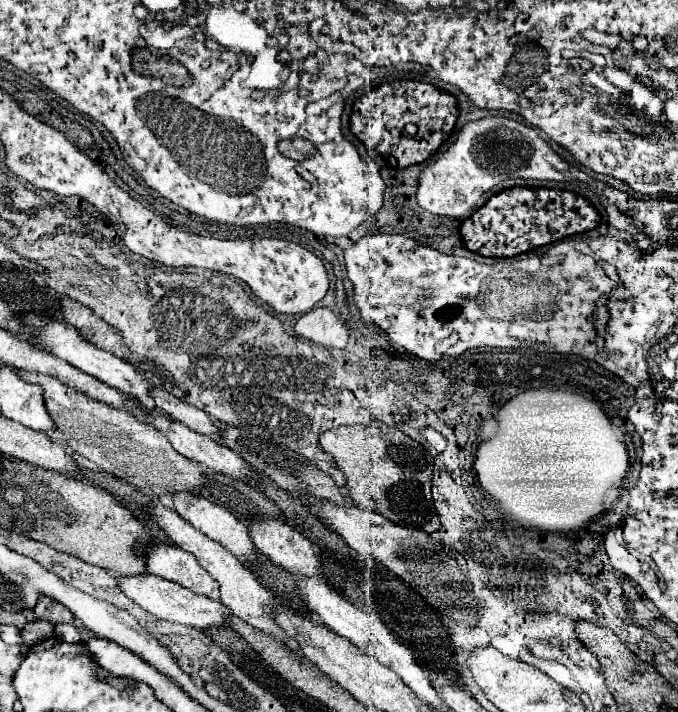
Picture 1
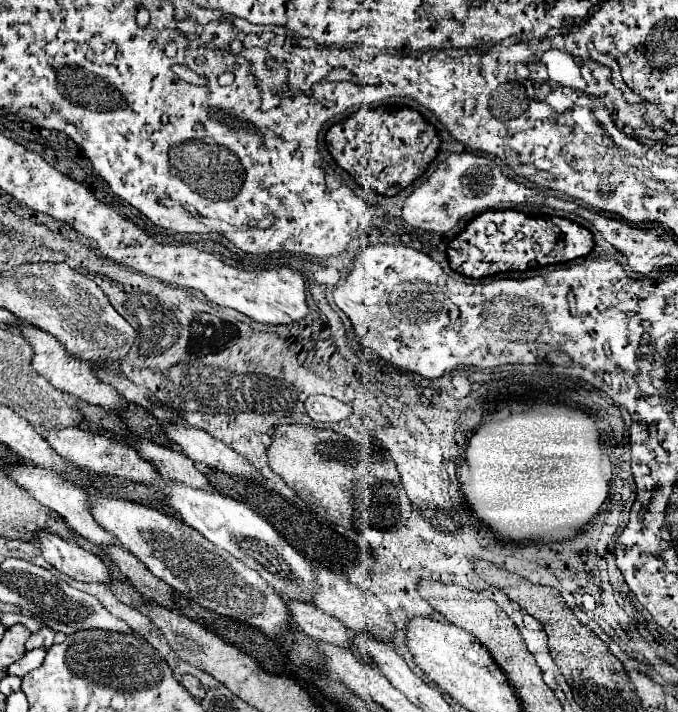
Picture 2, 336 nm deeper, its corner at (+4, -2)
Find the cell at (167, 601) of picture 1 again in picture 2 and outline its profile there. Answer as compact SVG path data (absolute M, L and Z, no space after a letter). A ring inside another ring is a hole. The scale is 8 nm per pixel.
M40 532L34 538L34 544L50 566L54 566L58 572L74 580L100 582L100 584L106 584L110 580L110 572L104 566L104 562L96 554L76 546L70 540L64 540L50 532L48 534Z

